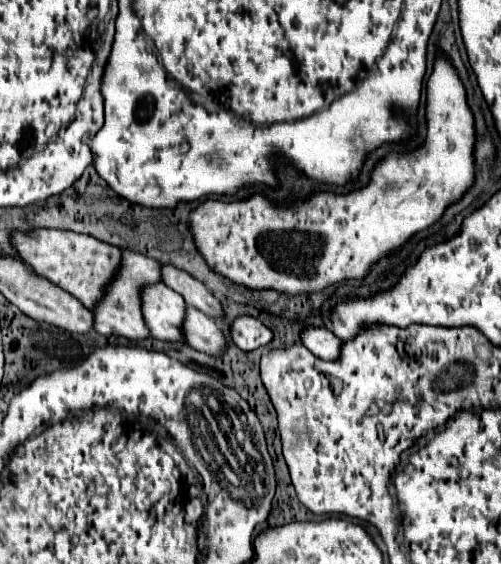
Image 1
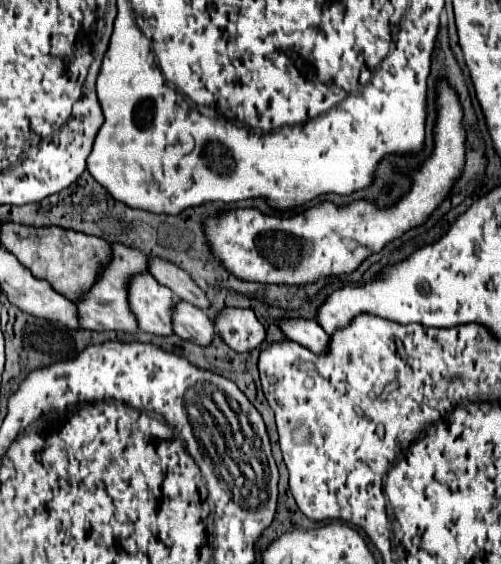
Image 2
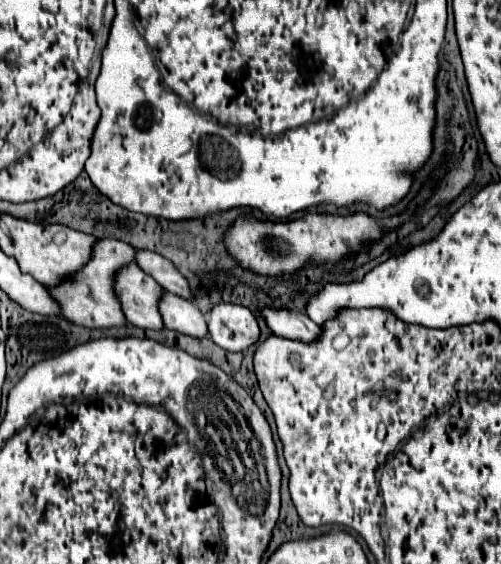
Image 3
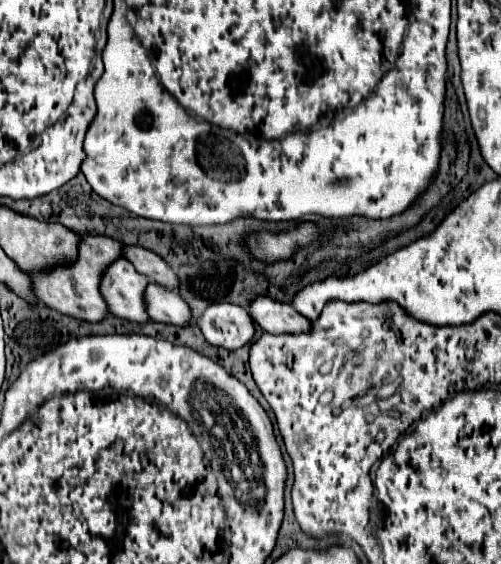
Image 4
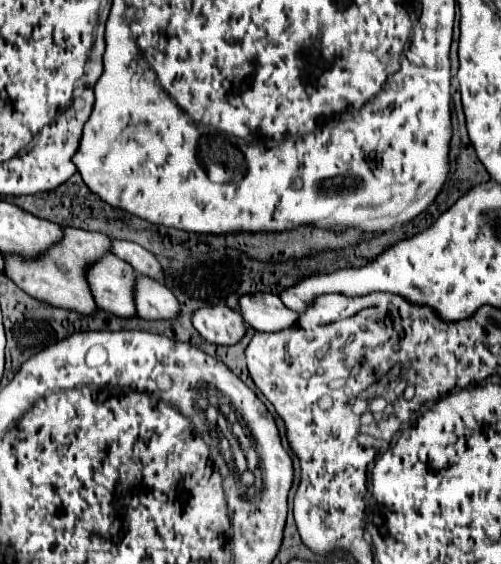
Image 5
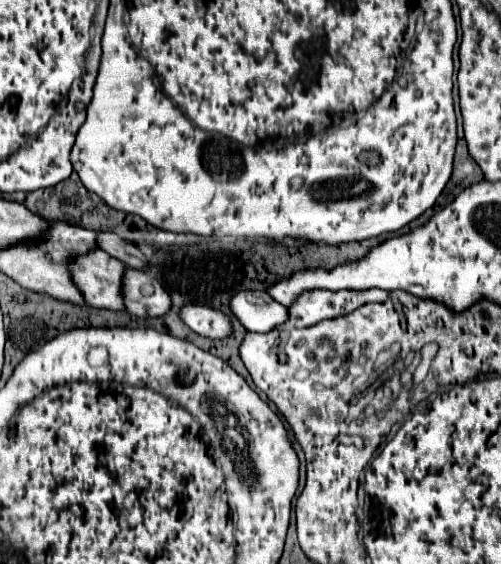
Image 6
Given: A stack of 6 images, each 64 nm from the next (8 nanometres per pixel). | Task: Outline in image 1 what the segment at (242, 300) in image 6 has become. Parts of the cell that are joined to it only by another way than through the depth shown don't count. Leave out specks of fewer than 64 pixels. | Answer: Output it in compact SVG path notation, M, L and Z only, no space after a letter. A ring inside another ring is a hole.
M306 326L300 332L300 340L308 350L312 350L314 356L322 360L338 358L338 346L342 344L342 340L334 338L334 334L330 334L324 326Z

